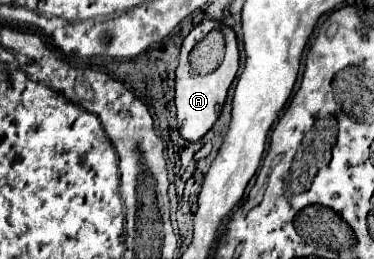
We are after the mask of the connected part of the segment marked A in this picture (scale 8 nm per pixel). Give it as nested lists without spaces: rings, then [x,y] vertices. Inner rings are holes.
[[[202,23],[200,25],[204,35],[208,35],[212,29],[220,27],[220,33],[224,35],[224,41],[226,41],[226,55],[224,55],[224,61],[222,65],[214,71],[214,73],[208,73],[208,75],[196,75],[192,77],[192,81],[178,81],[178,71],[176,71],[176,95],[174,95],[174,103],[176,103],[176,113],[178,113],[178,131],[180,135],[188,141],[188,143],[196,143],[200,141],[208,131],[210,127],[216,123],[218,115],[220,115],[220,109],[226,101],[226,95],[228,95],[228,89],[236,77],[236,71],[238,71],[238,43],[236,43],[236,35],[230,27],[224,27],[224,25],[216,25],[216,23]]]

